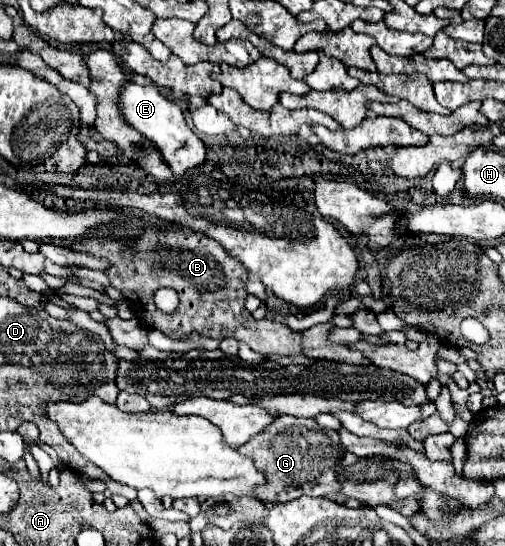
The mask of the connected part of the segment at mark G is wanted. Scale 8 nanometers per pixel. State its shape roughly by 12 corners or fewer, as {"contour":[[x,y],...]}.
{"contour":[[281,415],[239,453],[259,501],[335,497],[337,431]]}

